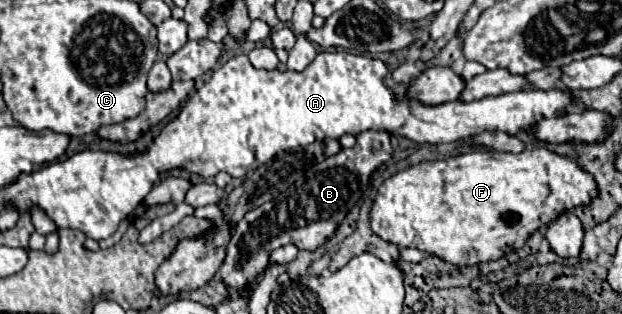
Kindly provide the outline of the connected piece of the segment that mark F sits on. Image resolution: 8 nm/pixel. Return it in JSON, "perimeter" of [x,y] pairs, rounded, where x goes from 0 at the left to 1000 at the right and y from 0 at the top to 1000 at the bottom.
{"perimeter":[[[844,471],[844,484],[834,484],[834,490],[822,490],[822,484],[799,484],[799,478],[773,478],[773,484],[751,484],[751,490],[738,490],[738,497],[725,497],[725,503],[715,503],[715,510],[696,510],[696,516],[674,516],[654,541],[645,541],[638,554],[632,554],[629,567],[622,567],[613,599],[606,605],[606,624],[600,637],[600,656],[596,656],[596,682],[593,682],[593,701],[596,701],[596,732],[616,758],[619,771],[629,771],[641,790],[648,783],[658,783],[658,790],[670,790],[670,796],[680,796],[686,809],[696,809],[696,815],[706,815],[709,828],[722,834],[722,841],[735,841],[735,847],[760,847],[760,841],[770,841],[770,834],[786,834],[786,828],[799,828],[831,790],[838,790],[844,777],[844,764],[870,720],[889,707],[902,675],[921,662],[921,656],[937,656],[937,650],[947,650],[947,637],[960,618],[960,592],[957,592],[957,573],[928,529],[928,516],[921,503],[912,503],[912,497],[899,497],[892,484],[883,484],[879,471]]]}

